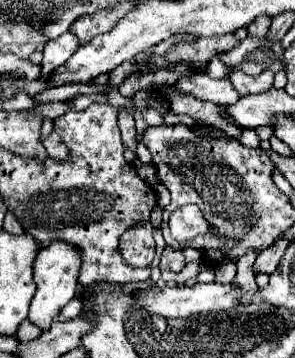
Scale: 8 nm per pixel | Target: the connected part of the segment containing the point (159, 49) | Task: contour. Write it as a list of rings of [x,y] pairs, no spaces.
[[[178,34],[178,35],[173,35],[167,40],[161,42],[158,45],[155,45],[151,47],[152,53],[154,54],[160,54],[160,53],[165,53],[171,45],[181,42],[181,41],[187,41],[189,43],[194,42],[197,39],[197,36],[193,34]]]

